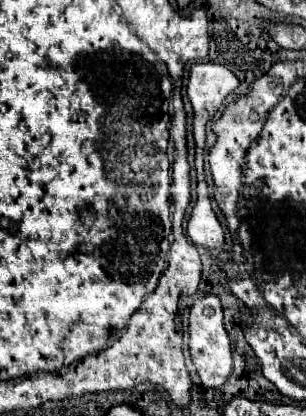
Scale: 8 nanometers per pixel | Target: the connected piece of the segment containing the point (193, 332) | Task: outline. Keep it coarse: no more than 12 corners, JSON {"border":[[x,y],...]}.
{"border":[[215,296],[193,302],[189,354],[201,384],[223,386],[231,340]]}

